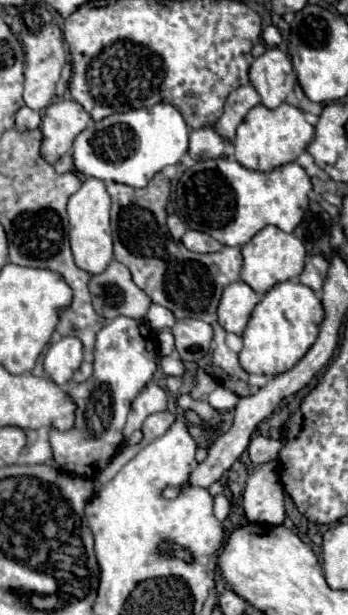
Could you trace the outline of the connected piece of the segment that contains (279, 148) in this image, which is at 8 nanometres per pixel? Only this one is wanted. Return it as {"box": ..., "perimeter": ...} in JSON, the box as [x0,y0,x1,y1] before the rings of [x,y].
{"box":[233,103,315,173],"perimeter":[[[283,103],[277,109],[267,109],[265,105],[257,105],[245,115],[243,123],[237,127],[237,137],[233,141],[235,159],[247,169],[267,173],[295,161],[303,153],[303,149],[307,149],[313,137],[315,127],[305,121],[305,115],[299,107]]]}

